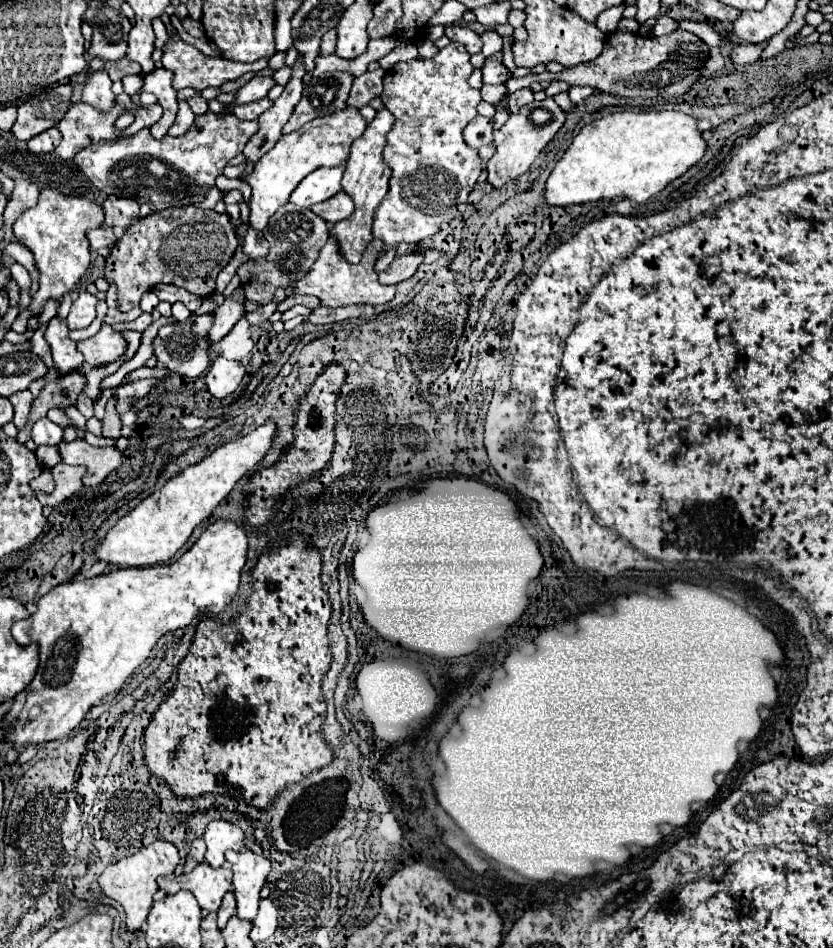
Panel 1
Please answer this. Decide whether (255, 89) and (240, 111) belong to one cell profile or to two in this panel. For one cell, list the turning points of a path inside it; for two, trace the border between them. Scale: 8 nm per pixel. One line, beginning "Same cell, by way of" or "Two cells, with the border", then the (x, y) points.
Two cells, with the border (234, 105), (238, 105), (241, 103), (247, 104), (250, 102), (263, 100), (264, 98), (269, 97)

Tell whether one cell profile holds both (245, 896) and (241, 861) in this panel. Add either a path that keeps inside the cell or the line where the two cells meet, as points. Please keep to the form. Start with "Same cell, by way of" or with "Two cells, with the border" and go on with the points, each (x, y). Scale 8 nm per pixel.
Same cell, by way of (251, 877)

